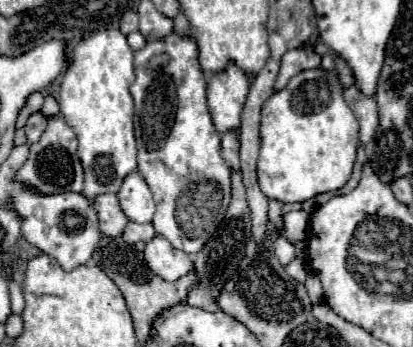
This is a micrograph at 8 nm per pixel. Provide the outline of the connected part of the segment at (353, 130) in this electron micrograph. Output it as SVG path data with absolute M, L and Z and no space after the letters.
M302 71L262 105L260 189L280 203L304 203L318 193L338 191L352 175L359 144L359 124L342 99L336 71Z

